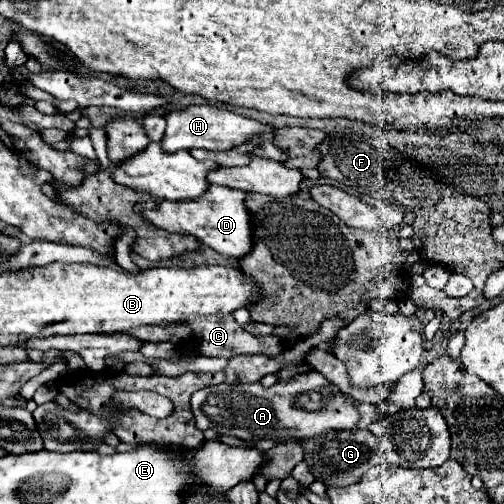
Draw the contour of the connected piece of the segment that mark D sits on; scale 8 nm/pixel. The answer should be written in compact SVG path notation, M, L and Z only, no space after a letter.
M211 184L211 188L207 188L207 192L199 196L199 200L179 200L179 204L161 200L153 210L145 210L145 220L169 232L195 236L201 244L217 250L219 254L239 260L251 250L251 224L249 212L243 206L243 194L245 192Z

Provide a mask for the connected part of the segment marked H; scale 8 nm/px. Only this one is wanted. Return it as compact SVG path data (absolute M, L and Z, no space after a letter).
M211 104L201 106L187 106L183 110L171 110L167 118L165 136L161 140L161 148L165 152L177 152L187 148L205 148L205 150L229 150L233 146L243 144L243 140L251 140L251 136L259 132L273 132L275 126L261 124L247 116L229 112L225 108L217 108Z

